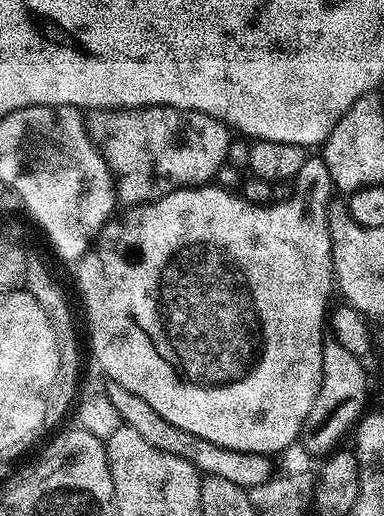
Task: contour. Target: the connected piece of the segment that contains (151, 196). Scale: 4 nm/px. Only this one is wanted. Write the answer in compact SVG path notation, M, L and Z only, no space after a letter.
M141 105L138 109L96 109L85 114L86 130L88 135L94 140L94 146L100 151L102 158L106 160L106 166L110 168L110 173L114 176L114 196L119 202L123 201L123 206L144 205L160 199L177 189L192 189L199 185L204 185L215 180L214 176L227 164L229 145L232 140L231 130L224 122L218 121L212 115L192 111L191 109L181 109L175 105Z

